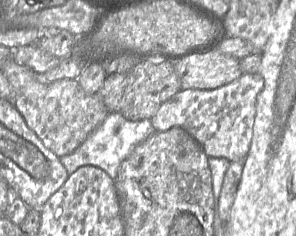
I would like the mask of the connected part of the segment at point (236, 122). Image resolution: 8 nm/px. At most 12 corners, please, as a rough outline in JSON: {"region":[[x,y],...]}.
{"region":[[259,73],[185,89],[150,119],[178,127],[208,157],[243,161]]}

